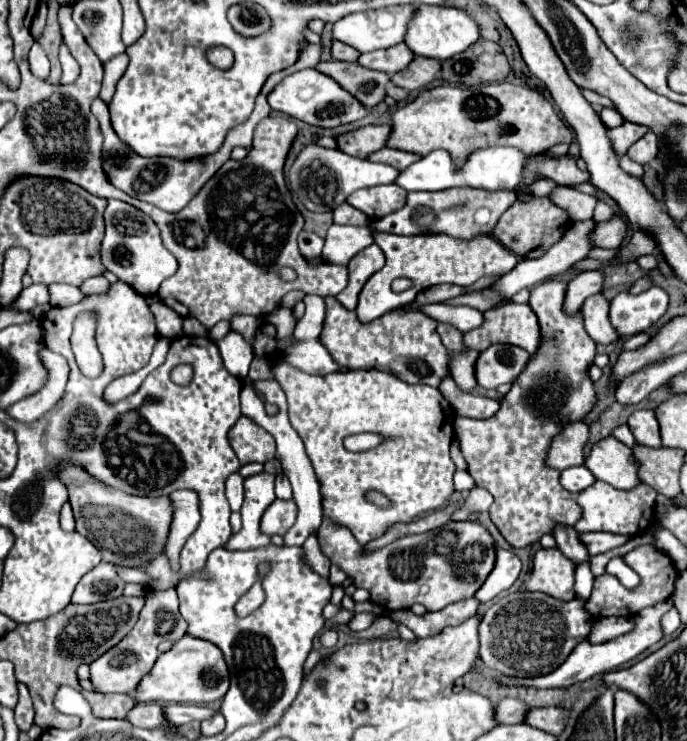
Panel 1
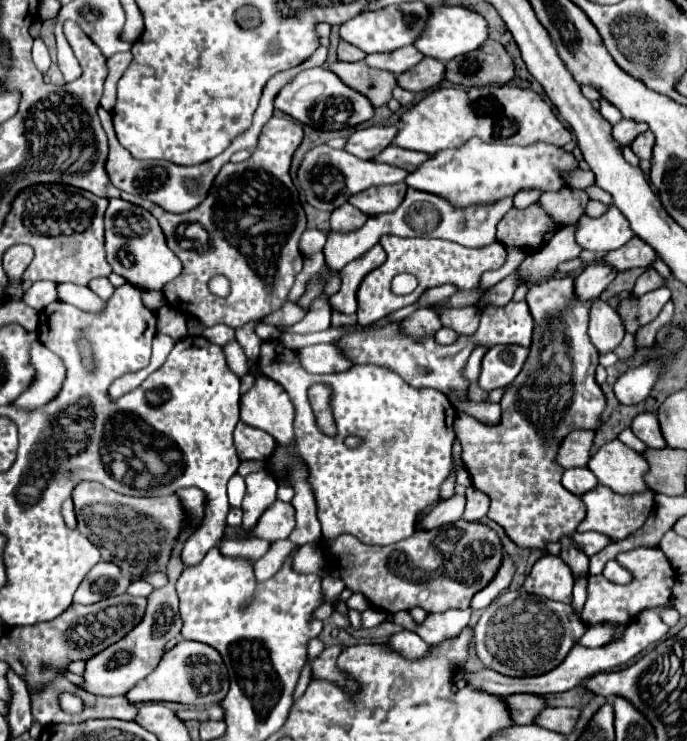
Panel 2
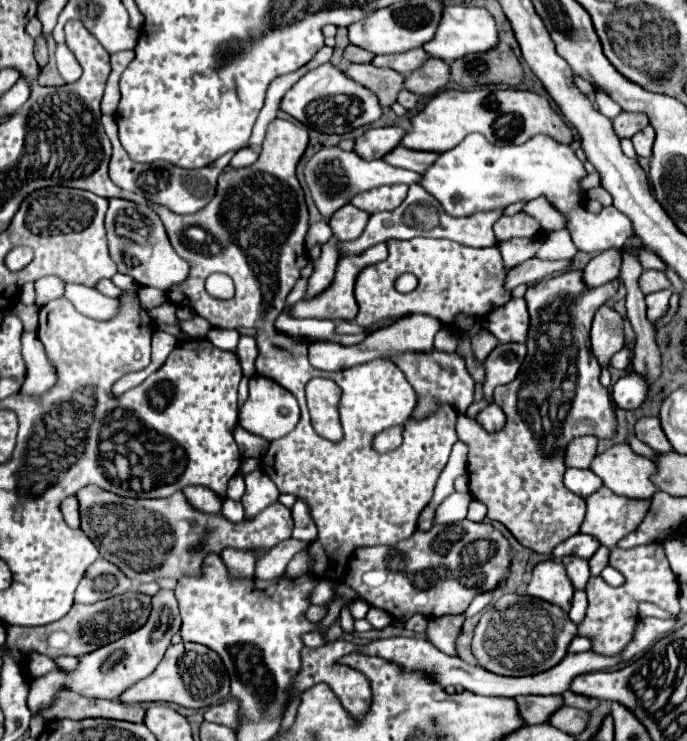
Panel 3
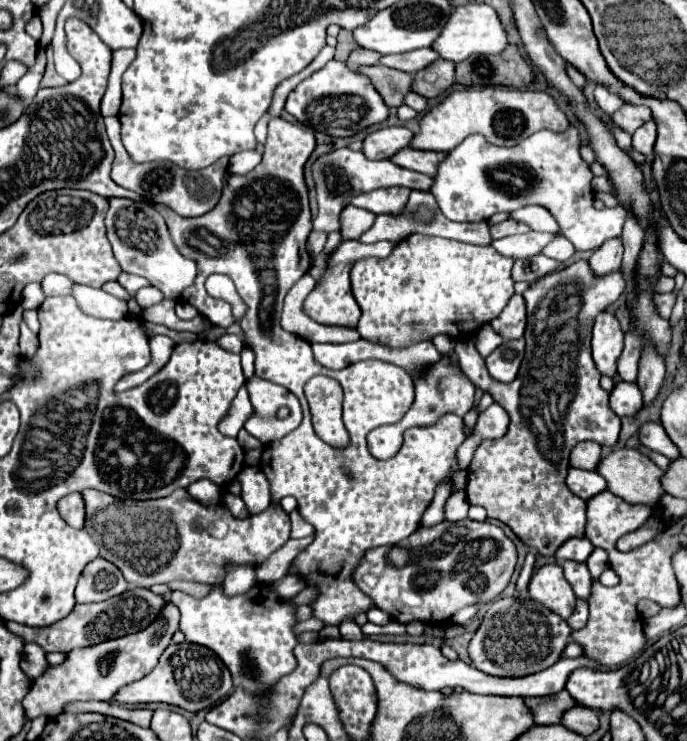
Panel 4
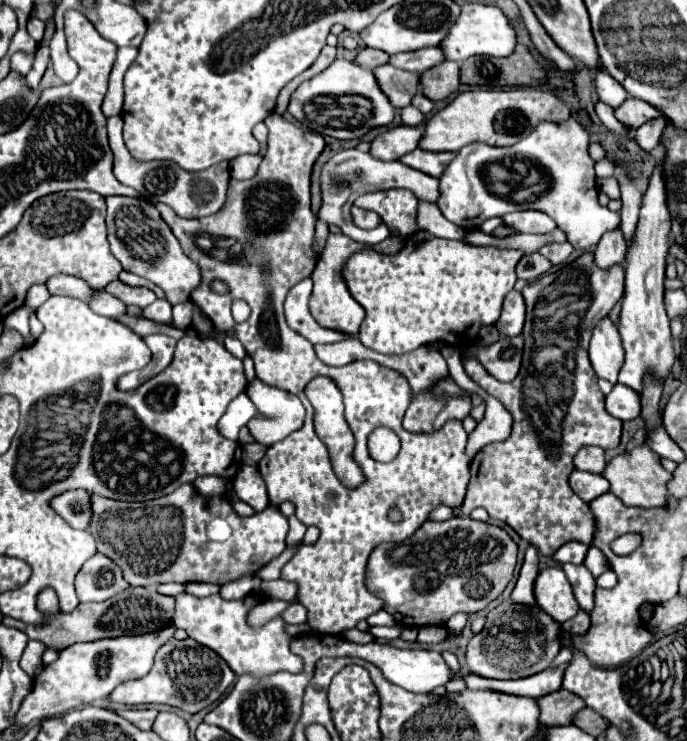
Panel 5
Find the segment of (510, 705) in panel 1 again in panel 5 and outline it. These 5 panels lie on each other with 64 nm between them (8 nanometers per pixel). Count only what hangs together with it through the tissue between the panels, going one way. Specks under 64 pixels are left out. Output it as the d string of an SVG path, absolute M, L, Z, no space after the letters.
M564 688L538 698L538 706L540 706L540 724L570 724L574 716L582 708L586 708L580 696Z

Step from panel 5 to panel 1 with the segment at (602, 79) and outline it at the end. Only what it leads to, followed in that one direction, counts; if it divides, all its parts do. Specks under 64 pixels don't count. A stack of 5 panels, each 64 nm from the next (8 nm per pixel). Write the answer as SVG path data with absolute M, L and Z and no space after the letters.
M602 108L600 118L602 118L602 122L604 122L608 128L616 128L618 124L624 122L624 118L620 116L620 112L614 110L614 108Z

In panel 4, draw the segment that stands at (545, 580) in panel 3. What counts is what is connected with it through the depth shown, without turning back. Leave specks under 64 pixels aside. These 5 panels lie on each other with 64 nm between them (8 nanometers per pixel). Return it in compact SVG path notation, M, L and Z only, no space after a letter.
M546 564L538 568L530 580L530 598L544 604L550 612L556 612L558 616L568 616L574 612L576 596L572 592L572 586L564 578L562 566L558 564Z

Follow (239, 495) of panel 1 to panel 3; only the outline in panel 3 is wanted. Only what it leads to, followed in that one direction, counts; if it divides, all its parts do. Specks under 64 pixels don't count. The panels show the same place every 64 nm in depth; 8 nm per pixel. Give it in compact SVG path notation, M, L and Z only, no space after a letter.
M236 474L231 480L228 482L228 490L226 490L226 496L228 498L232 498L234 501L241 501L242 496L245 492L245 483L243 475Z

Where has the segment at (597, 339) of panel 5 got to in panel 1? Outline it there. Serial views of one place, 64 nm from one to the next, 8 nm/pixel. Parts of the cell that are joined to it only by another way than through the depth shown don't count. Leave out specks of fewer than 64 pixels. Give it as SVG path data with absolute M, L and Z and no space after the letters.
M604 294L590 296L582 306L586 332L590 334L590 338L596 344L604 344L604 346L608 346L620 338L620 336L616 336L616 328L612 328L610 320L608 320L608 308L610 308L610 302L604 298Z

